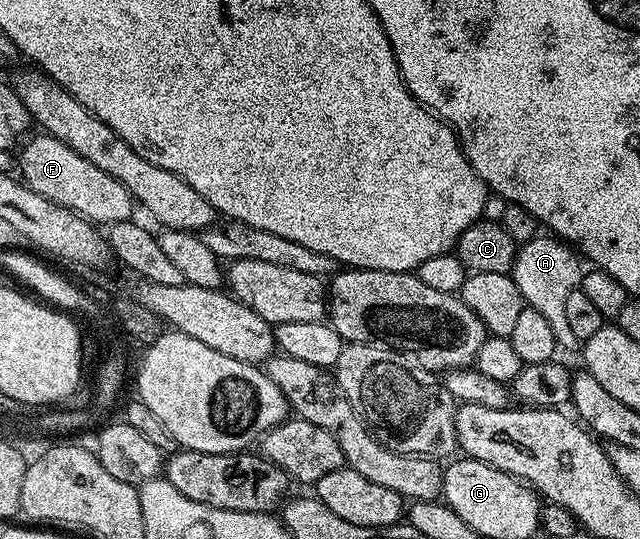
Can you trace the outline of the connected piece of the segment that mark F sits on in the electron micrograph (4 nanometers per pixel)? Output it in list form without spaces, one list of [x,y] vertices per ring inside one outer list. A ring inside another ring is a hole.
[[[36,134],[35,138],[27,137],[21,143],[22,155],[19,153],[16,158],[21,181],[29,186],[32,192],[70,209],[93,224],[129,222],[135,217],[136,201],[124,184],[96,168],[91,161],[84,160],[84,157],[77,155],[68,144],[61,143],[50,134]]]

